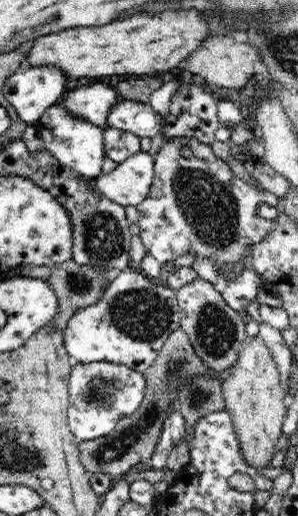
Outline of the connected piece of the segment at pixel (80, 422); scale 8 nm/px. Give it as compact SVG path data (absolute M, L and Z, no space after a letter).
M107 361L74 363L68 381L68 426L79 442L110 434L124 417L132 416L143 403L144 373L122 364Z

